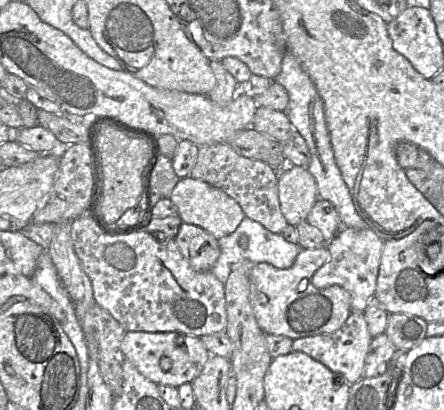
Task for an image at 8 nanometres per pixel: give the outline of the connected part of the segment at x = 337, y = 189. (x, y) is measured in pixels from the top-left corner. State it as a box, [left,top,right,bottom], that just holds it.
[274,52,367,229]

